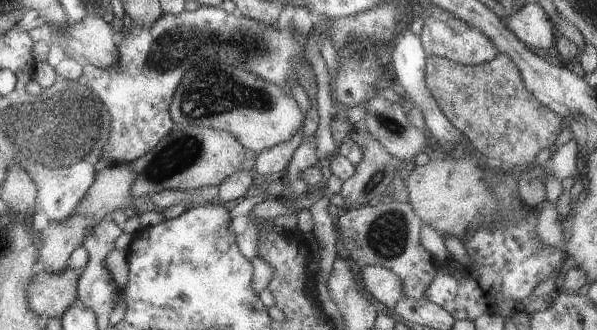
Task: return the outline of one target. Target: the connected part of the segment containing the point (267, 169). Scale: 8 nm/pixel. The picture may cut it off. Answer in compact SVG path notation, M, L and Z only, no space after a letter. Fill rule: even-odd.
M302 126L296 130L290 139L261 150L256 155L252 173L273 176L278 171L284 170L289 163L293 151L302 142L301 139Z

